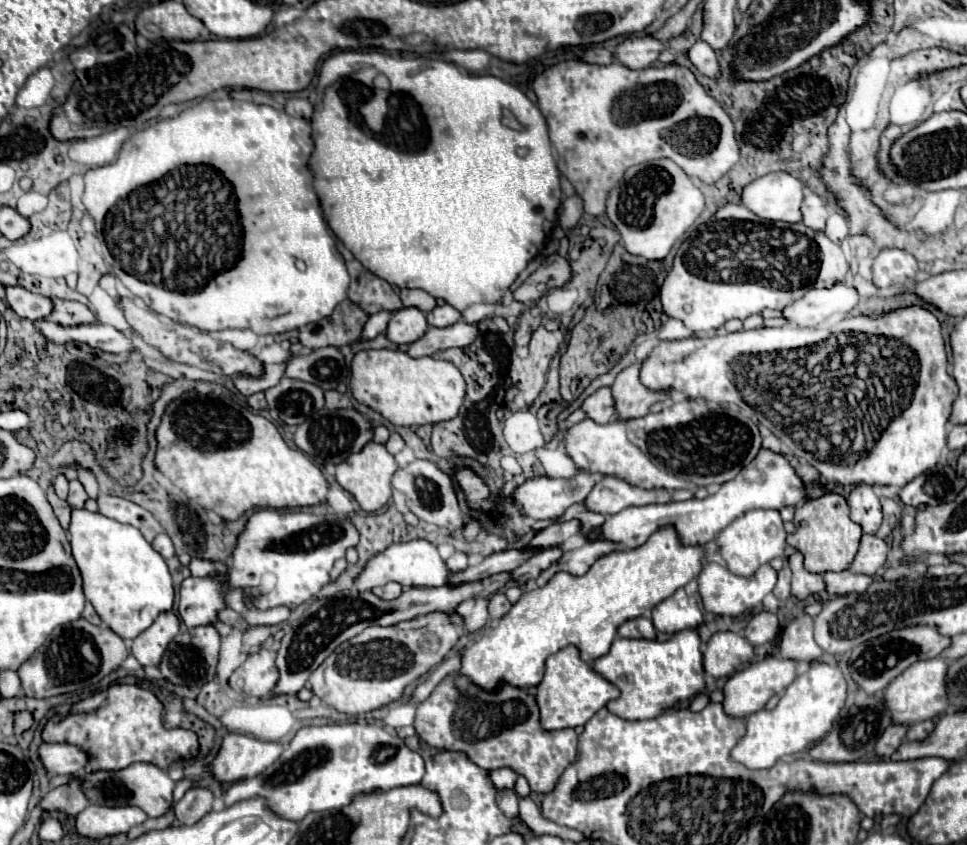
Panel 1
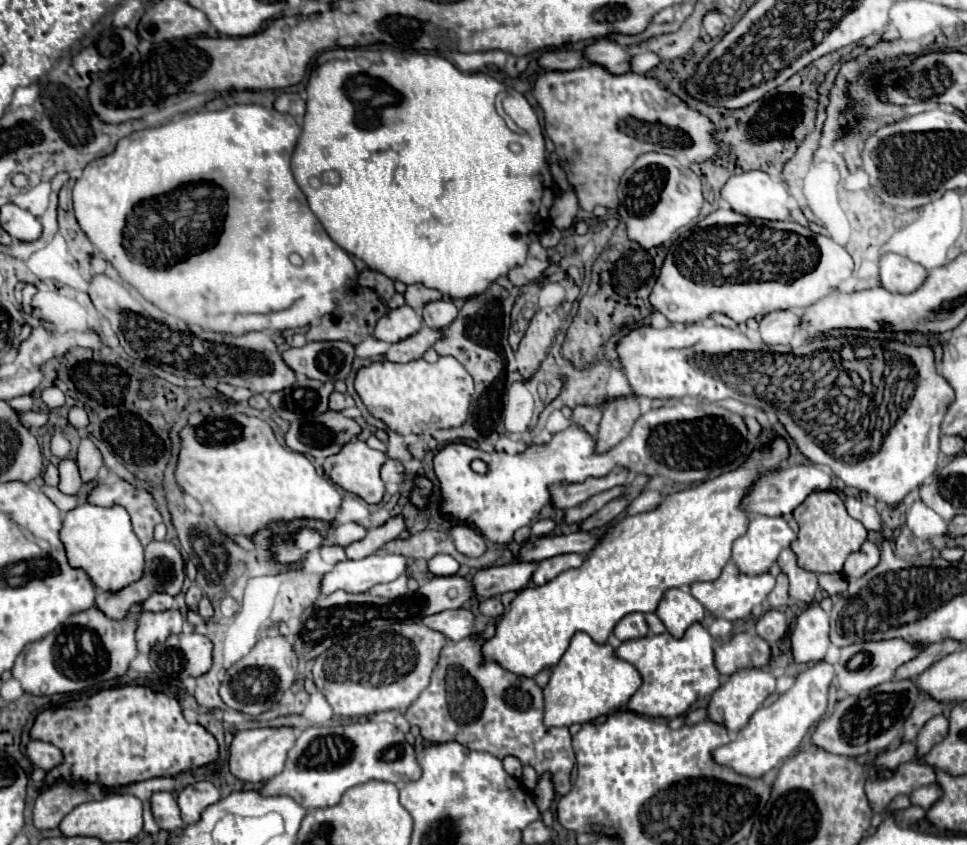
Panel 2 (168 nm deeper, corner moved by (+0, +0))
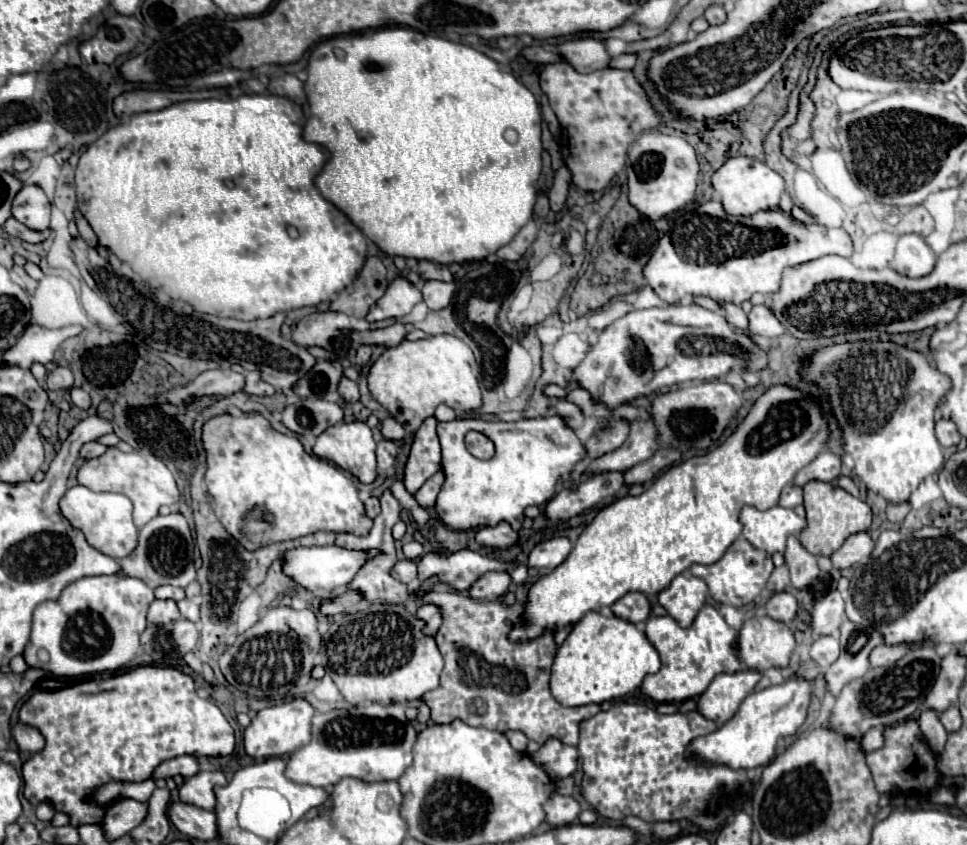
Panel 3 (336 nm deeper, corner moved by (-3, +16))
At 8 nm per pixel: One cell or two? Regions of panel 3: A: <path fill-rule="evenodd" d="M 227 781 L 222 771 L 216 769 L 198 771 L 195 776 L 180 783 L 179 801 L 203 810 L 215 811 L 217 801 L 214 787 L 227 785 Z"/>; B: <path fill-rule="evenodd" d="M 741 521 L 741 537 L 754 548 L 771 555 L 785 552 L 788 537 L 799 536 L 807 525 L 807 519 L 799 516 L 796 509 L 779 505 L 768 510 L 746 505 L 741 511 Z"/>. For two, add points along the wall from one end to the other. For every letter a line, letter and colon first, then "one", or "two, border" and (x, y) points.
A: one
B: one

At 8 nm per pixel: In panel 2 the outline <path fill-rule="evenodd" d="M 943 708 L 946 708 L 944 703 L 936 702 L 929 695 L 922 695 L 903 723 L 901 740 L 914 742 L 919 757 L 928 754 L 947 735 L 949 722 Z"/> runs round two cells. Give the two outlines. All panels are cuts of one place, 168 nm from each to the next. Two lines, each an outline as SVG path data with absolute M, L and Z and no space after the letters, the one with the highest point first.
M922 695L922 699L919 700L911 715L903 723L901 740L914 742L917 739L918 732L932 716L945 714L946 710L943 708L946 708L944 703L936 702L929 695Z
M947 714L932 716L921 728L921 731L918 732L917 739L914 740L914 744L917 746L917 755L920 757L928 754L931 748L941 742L943 737L947 735L948 728Z

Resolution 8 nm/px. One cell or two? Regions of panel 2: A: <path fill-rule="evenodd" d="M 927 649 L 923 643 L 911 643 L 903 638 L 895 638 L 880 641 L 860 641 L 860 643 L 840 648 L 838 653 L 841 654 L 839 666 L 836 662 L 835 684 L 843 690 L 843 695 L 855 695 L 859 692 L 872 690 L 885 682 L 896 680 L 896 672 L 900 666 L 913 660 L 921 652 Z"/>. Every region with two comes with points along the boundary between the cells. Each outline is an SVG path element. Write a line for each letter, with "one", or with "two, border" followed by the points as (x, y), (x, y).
A: one

